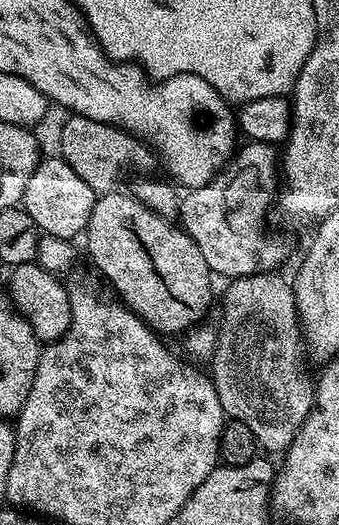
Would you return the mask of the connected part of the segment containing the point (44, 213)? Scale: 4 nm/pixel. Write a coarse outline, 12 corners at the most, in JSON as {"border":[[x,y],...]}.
{"border":[[62,157],[40,158],[21,206],[43,235],[74,240],[97,192]]}

